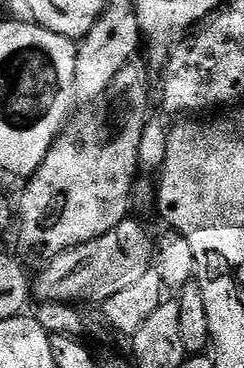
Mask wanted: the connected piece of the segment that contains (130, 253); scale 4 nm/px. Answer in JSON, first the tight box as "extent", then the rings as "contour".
{"extent":[36,219,154,303],"contour":[[[134,219],[121,221],[112,231],[100,235],[84,243],[73,245],[56,255],[37,274],[36,293],[42,301],[60,301],[63,303],[77,303],[76,301],[107,301],[116,291],[124,291],[131,283],[136,283],[148,270],[152,268],[154,245],[149,237]]]}

